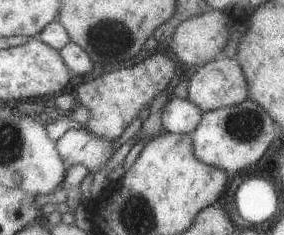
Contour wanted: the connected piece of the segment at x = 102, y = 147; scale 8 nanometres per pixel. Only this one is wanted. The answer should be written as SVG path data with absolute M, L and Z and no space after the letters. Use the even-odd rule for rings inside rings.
M84 127L69 129L55 143L66 167L84 164L93 173L101 169L113 155L114 141L96 136Z

